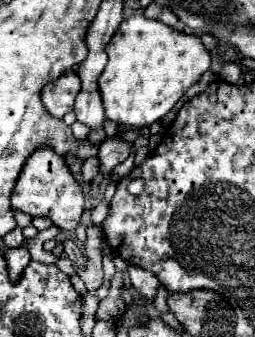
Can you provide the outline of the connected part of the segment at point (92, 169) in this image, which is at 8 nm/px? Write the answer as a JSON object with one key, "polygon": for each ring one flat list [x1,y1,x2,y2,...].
{"polygon":[[88,158,82,164,82,180,90,182,98,174,98,158]]}

